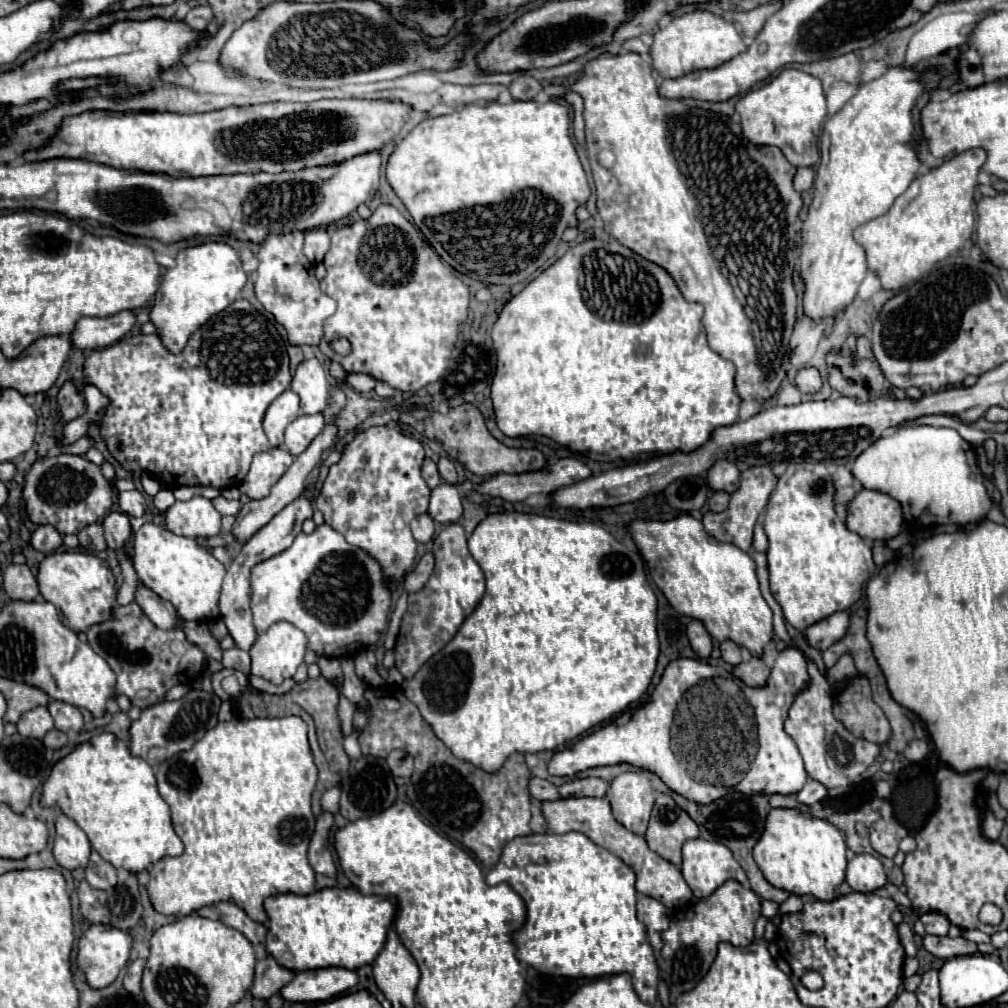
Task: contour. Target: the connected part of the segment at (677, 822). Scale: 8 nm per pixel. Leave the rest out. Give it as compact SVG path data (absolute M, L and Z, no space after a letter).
M659 794L647 828L647 844L661 858L681 866L681 846L685 840L699 838L699 828L667 794Z

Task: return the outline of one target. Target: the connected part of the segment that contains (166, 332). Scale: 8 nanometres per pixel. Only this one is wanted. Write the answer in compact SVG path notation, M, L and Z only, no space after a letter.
M203 242L191 248L183 248L177 254L177 266L163 272L163 282L157 290L155 304L151 308L151 322L155 324L163 344L171 352L181 352L189 336L213 314L225 310L235 302L237 294L247 282L241 258L235 248L225 242Z

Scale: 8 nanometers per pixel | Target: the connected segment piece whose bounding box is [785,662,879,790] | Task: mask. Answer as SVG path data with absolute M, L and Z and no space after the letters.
M809 662L809 676L811 676L809 686L795 698L789 710L789 716L785 720L785 732L797 744L805 762L805 770L813 780L827 786L827 790L849 786L877 758L879 748L873 742L867 742L861 738L855 740L855 736L841 722L835 720L831 686L827 678L819 674L813 662Z

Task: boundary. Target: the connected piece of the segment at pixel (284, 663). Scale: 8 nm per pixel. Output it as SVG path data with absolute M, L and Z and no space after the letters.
M277 622L251 646L251 674L273 684L291 678L307 654L307 636L289 622Z

